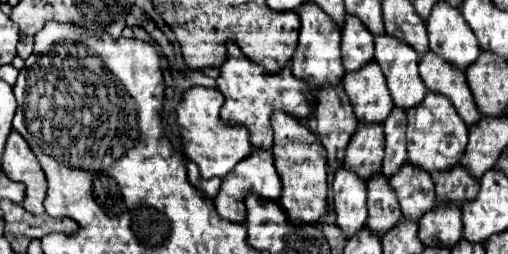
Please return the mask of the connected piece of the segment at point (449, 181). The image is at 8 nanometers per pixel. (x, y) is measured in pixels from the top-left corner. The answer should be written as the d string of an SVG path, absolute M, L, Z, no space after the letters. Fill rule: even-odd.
M455 166L447 172L435 172L431 174L431 178L435 182L437 202L455 202L457 206L461 206L463 202L479 194L479 182L463 166Z

